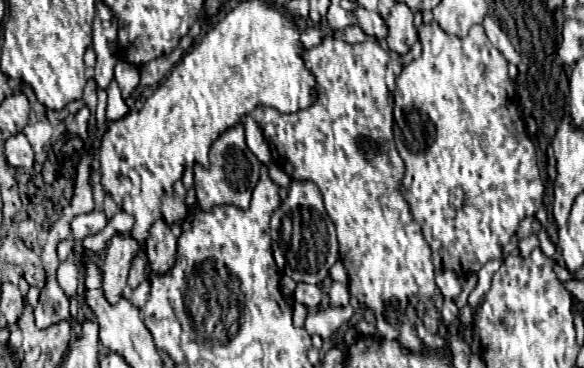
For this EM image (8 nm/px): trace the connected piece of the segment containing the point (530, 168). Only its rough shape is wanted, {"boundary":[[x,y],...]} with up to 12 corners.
{"boundary":[[418,26],[394,122],[436,274],[538,210],[536,148],[484,28]]}

